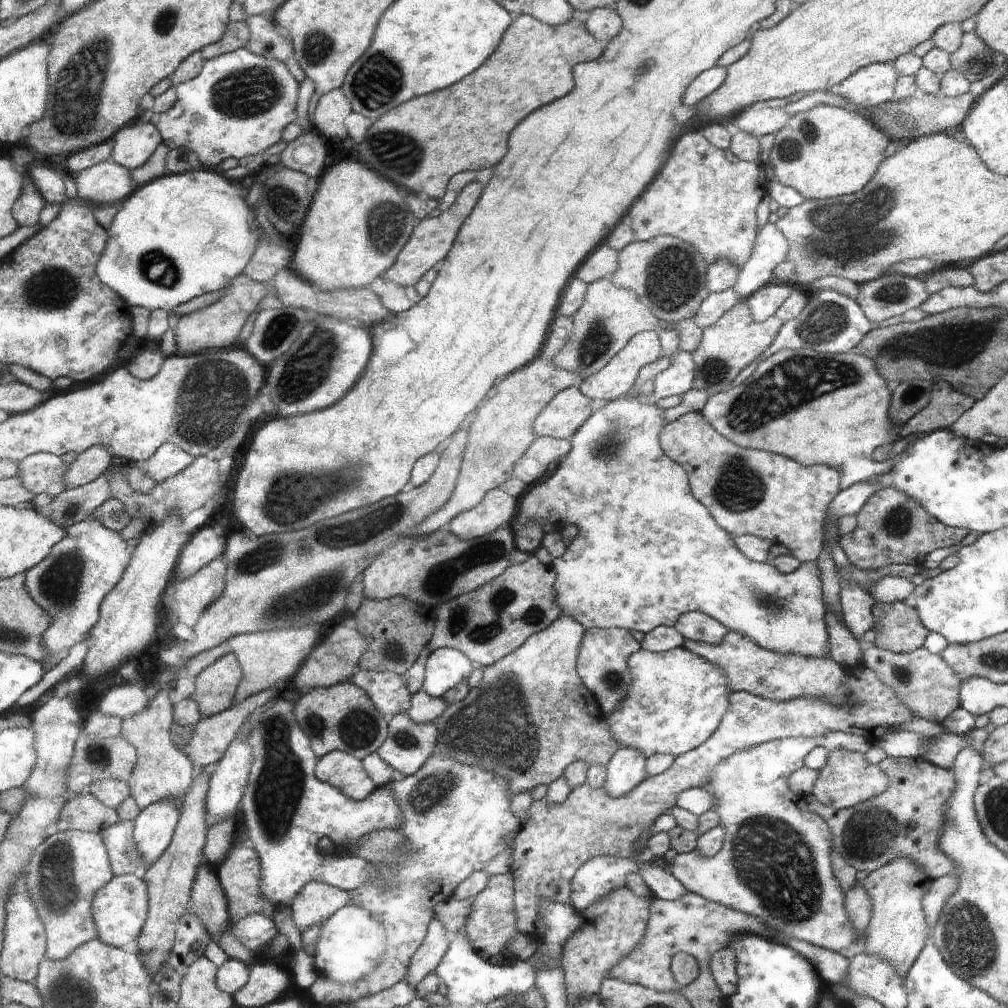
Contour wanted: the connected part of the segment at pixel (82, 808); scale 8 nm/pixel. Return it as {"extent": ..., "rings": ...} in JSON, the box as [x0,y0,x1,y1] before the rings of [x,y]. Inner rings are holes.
{"extent":[57,792,120,833],"rings":[[[90,792],[88,795],[72,795],[62,808],[57,828],[59,831],[76,829],[101,833],[120,821],[118,810],[106,806]]]}

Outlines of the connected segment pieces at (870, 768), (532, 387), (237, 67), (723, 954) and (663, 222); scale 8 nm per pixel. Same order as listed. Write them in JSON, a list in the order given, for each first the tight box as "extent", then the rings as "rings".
[{"extent":[812,749,890,810],"rings":[[[846,749],[829,751],[826,764],[818,772],[819,778],[816,779],[812,795],[824,806],[836,810],[855,807],[856,804],[875,799],[887,790],[890,782],[883,769],[870,764],[864,754]]]},{"extent":[409,316,582,540],"rings":[[[558,316],[556,322],[552,324],[551,334],[548,335],[543,354],[527,367],[520,368],[518,372],[512,372],[512,376],[507,376],[502,384],[496,386],[496,396],[480,404],[478,418],[472,422],[472,436],[468,436],[468,456],[463,455],[462,470],[459,471],[459,480],[454,494],[439,511],[428,516],[419,527],[416,527],[415,531],[409,534],[409,538],[416,540],[416,538],[424,538],[432,532],[445,529],[456,516],[482,503],[488,491],[499,487],[513,477],[514,462],[524,456],[524,452],[536,438],[534,424],[540,412],[559,392],[568,387],[579,388],[582,383],[582,377],[578,373],[559,370],[559,366],[555,364],[556,355],[570,342],[574,328],[573,316],[568,318]]]},{"extent":[158,47,298,169],"rings":[[[246,47],[205,60],[202,72],[195,79],[180,83],[177,88],[178,102],[172,110],[160,113],[158,128],[171,149],[188,147],[196,150],[200,160],[210,169],[220,168],[227,159],[240,160],[244,156],[264,154],[270,146],[280,142],[282,130],[296,118],[294,106],[298,82],[294,86],[294,78],[287,66],[280,60],[258,56]]]},{"extent":[710,948,738,997],"rings":[[[732,948],[714,952],[710,958],[710,971],[715,985],[724,996],[730,997],[738,990],[738,964]]]},{"extent":[628,131,766,269],"rings":[[[701,131],[684,134],[664,176],[628,212],[636,241],[652,240],[656,234],[676,236],[694,244],[708,265],[728,260],[741,269],[755,248],[756,206],[766,196],[766,176],[759,162],[730,162]]]}]

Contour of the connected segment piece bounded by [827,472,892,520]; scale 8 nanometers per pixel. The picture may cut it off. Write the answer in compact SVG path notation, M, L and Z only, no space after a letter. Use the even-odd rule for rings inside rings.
M890 472L880 474L872 480L856 482L846 489L842 488L839 494L835 496L834 502L831 503L827 516L830 516L830 520L838 520L846 514L857 515L872 494L876 494L886 487L892 487Z

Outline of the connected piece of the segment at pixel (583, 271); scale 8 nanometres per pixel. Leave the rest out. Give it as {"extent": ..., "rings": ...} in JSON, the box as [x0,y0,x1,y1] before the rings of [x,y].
{"extent":[576,246,618,285],"rings":[[[608,246],[596,248],[596,252],[592,252],[592,260],[588,260],[588,264],[576,272],[576,278],[584,280],[588,285],[600,279],[611,278],[618,270],[618,254],[618,250]]]}

